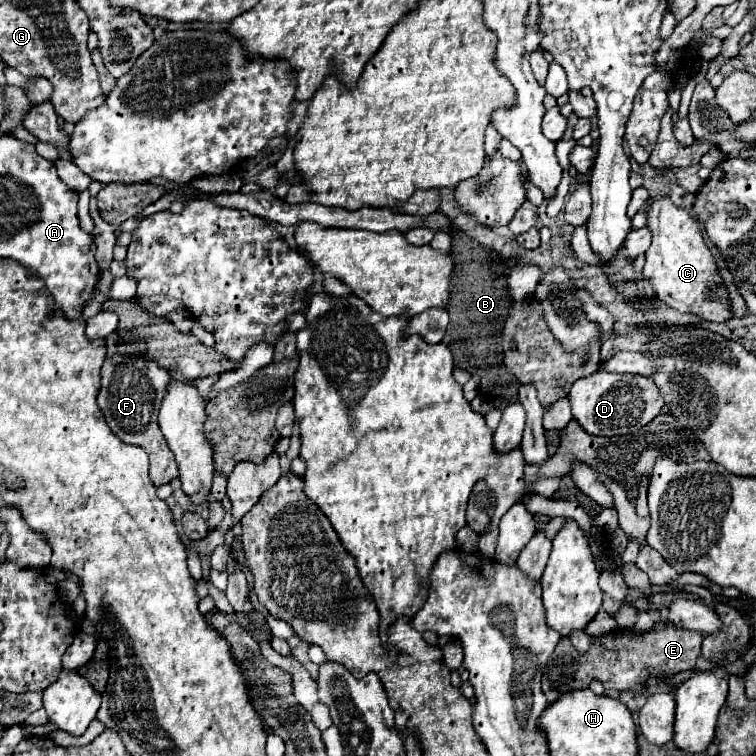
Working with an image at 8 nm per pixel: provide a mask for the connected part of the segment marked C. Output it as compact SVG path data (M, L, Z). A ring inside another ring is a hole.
M657 197L647 213L647 227L653 231L653 243L645 253L643 279L651 283L655 297L673 309L697 315L703 321L729 321L733 317L731 299L719 275L715 257L701 235L699 221L689 211L673 205L669 197Z

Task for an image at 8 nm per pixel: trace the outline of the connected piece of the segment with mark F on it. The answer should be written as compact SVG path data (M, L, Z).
M113 355L105 359L105 365L101 369L101 391L97 397L97 403L105 413L105 421L111 427L111 431L123 443L139 445L145 449L145 453L149 455L149 473L157 487L171 483L179 475L175 457L167 447L167 441L159 431L157 423L161 399L165 397L167 387L169 387L169 373L163 367L159 367L155 361L143 357Z

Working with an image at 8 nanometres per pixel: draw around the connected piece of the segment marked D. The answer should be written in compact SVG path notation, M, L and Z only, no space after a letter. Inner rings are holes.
M599 369L597 373L577 379L569 391L569 401L573 409L573 417L589 435L601 437L619 437L633 435L655 415L659 415L665 407L665 399L661 391L649 377L629 375L629 373L607 373Z

